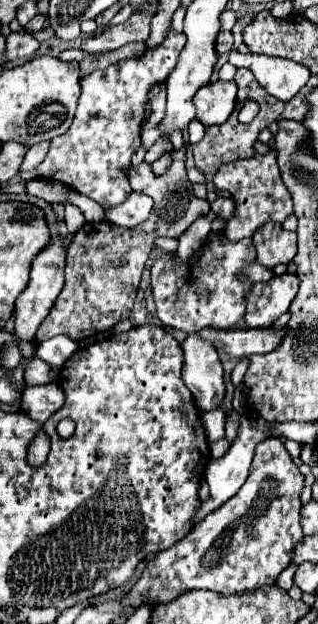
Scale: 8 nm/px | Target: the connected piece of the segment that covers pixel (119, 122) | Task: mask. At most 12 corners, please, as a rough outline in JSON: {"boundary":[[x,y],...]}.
{"boundary":[[187,37],[81,81],[73,125],[23,179],[123,203],[149,91]]}

